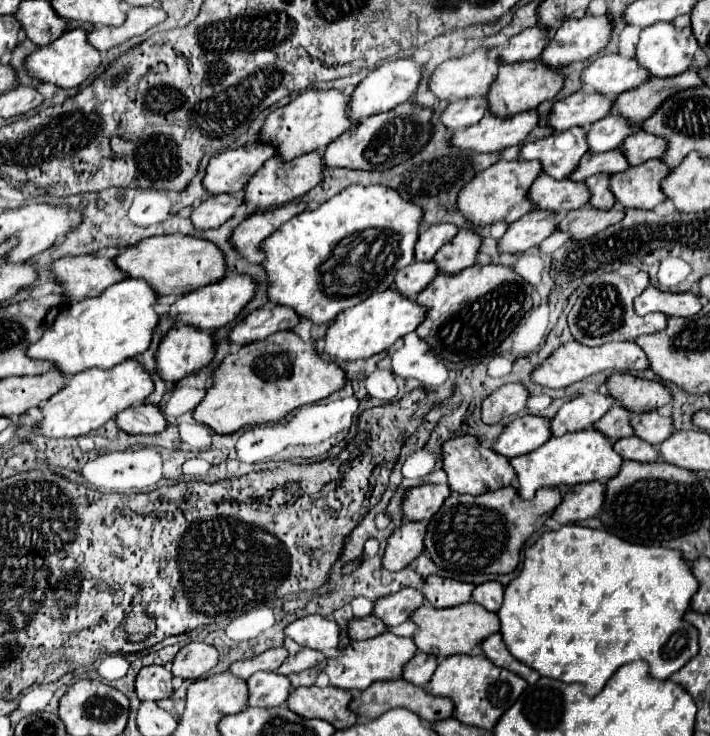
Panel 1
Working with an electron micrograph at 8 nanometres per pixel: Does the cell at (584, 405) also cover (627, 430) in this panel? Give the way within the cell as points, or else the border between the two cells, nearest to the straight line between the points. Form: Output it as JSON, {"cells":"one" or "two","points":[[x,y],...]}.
{"cells":"two","points":[[594,427],[594,425],[607,412],[609,412],[609,410],[614,405],[616,405],[616,403]]}

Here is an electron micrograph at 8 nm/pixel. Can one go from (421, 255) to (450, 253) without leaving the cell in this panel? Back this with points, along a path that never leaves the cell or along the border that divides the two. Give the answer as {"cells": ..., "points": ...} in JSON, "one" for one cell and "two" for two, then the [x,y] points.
{"cells":"two","points":[[432,261],[432,259],[436,256],[437,250],[439,250],[441,246],[448,244],[457,235],[457,232],[459,232],[460,229]]}

